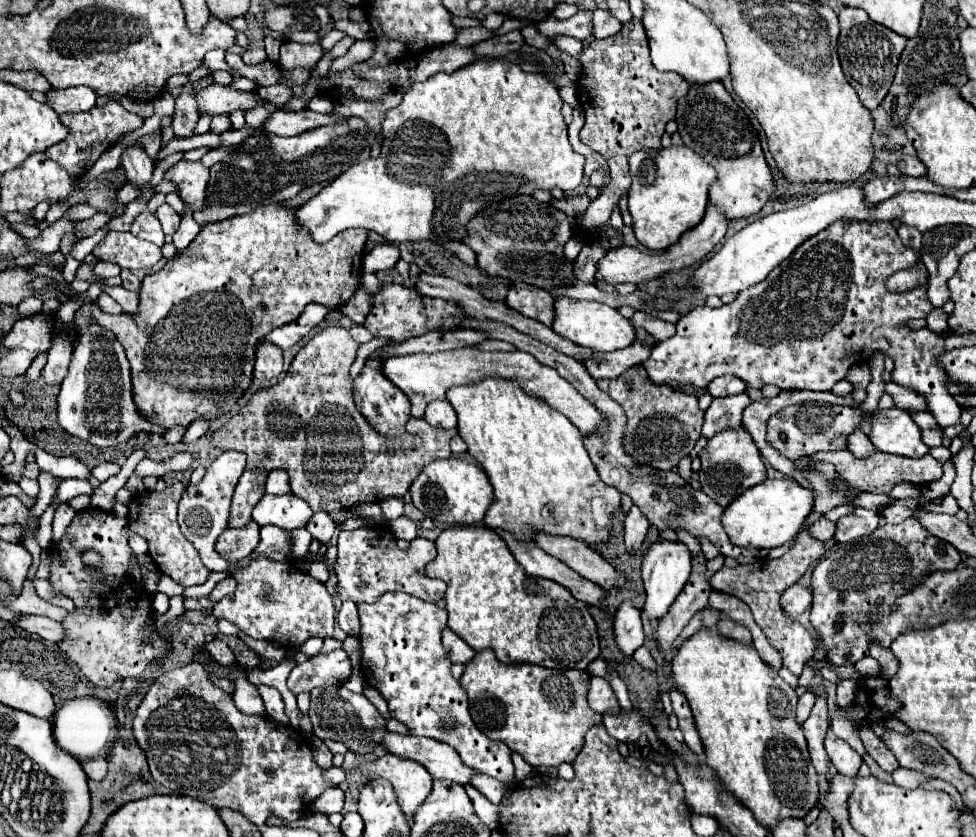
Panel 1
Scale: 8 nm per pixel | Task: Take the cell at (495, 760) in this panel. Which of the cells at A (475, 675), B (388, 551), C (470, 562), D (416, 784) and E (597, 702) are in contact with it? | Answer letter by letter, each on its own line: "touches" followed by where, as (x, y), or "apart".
A: touches (475, 723)
B: touches (398, 591)
C: touches (446, 615)
D: apart
E: apart

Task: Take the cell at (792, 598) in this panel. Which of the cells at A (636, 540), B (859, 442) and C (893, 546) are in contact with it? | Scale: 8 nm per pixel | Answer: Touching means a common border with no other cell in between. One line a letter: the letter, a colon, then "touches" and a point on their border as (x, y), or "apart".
A: apart
B: apart
C: touches (812, 597)

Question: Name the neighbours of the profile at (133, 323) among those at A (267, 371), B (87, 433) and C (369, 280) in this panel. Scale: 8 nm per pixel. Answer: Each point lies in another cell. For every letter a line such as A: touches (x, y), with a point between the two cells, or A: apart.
A: touches (254, 358)
B: touches (129, 368)
C: touches (360, 279)

